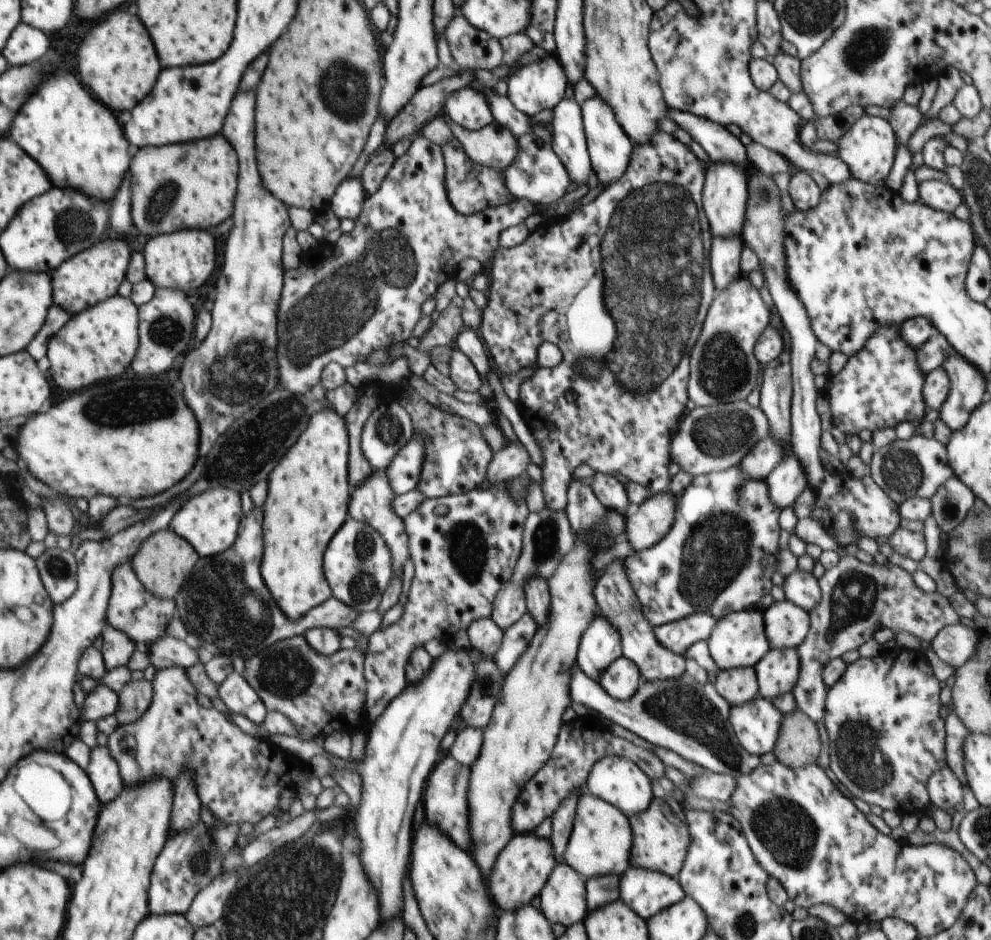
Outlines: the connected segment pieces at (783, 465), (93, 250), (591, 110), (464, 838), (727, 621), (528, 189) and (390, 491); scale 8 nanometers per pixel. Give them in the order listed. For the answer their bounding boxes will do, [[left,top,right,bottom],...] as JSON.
[[766,454,809,510],[50,235,130,316],[579,95,634,187],[424,758,474,852],[707,607,771,670],[504,124,571,205],[350,471,409,578]]

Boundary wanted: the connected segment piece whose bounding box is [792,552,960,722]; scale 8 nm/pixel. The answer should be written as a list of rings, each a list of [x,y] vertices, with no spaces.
[[[845,552],[841,553],[841,559],[836,566],[825,570],[822,578],[818,580],[822,596],[818,606],[808,612],[810,617],[810,628],[808,636],[801,646],[797,646],[800,666],[799,677],[796,686],[793,688],[793,695],[797,708],[807,714],[814,722],[824,721],[825,698],[827,695],[827,684],[823,681],[824,667],[835,658],[841,657],[848,650],[857,650],[864,642],[873,638],[874,633],[880,629],[890,629],[895,633],[905,630],[914,634],[921,641],[932,642],[934,637],[945,626],[960,623],[960,616],[950,605],[949,598],[940,593],[926,594],[922,592],[913,576],[906,570],[895,565],[879,565],[878,563],[867,564],[851,557]]]

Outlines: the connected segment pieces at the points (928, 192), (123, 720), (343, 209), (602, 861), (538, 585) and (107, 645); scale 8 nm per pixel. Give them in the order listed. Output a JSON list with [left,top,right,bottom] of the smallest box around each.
[[918,179,963,213],[114,678,153,725],[327,176,367,221],[563,787,633,880],[525,576,551,628],[102,624,138,670]]

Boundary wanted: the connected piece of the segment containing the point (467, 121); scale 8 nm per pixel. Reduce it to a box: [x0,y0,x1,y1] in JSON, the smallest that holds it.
[443,87,495,131]

